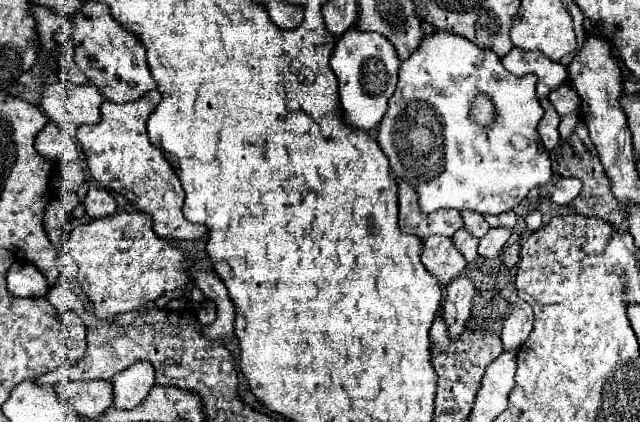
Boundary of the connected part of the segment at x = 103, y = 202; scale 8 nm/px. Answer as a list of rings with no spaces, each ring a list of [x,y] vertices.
[[[96,186],[88,190],[88,196],[84,198],[84,208],[90,218],[102,218],[116,212],[116,200],[108,190]]]

